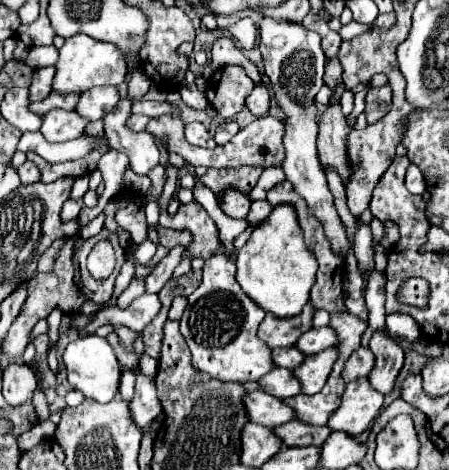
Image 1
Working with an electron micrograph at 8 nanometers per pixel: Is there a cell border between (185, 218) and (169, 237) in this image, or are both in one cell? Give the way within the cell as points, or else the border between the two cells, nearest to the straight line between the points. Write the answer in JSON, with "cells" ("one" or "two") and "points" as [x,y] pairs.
{"cells":"two","points":[[159,224],[162,227],[165,227],[165,229],[190,230],[192,232],[192,243],[190,243],[190,246],[187,248]]}

